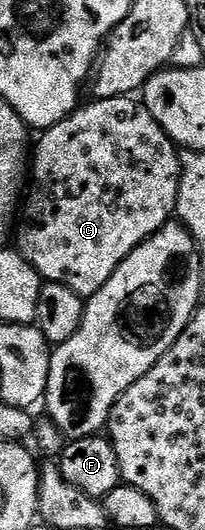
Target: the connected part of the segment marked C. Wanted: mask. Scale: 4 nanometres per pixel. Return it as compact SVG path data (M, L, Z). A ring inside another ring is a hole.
M134 96L91 99L61 123L42 130L40 137L29 161L29 188L17 221L17 248L44 282L61 283L90 299L136 247L176 216L180 150Z

